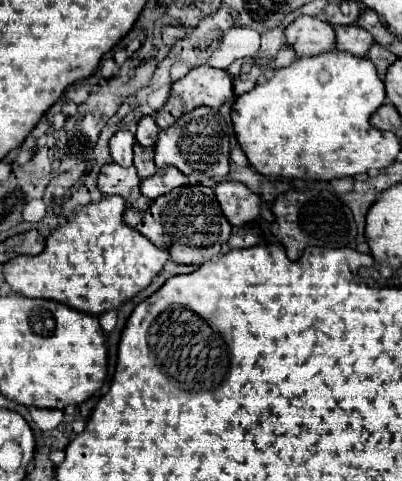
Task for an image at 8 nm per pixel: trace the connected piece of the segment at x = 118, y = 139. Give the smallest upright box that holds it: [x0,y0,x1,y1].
[110,130,136,166]

